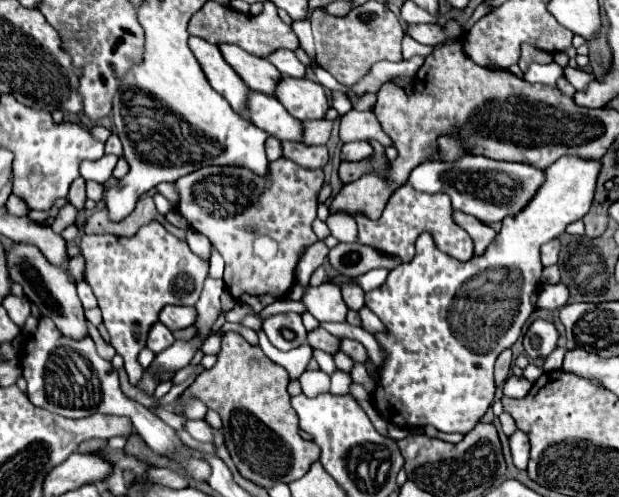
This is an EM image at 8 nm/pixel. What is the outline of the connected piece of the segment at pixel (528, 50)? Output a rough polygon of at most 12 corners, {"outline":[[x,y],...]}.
{"outline":[[523,45],[519,67],[529,63],[551,63],[553,55],[533,45]]}

